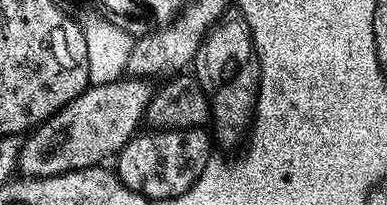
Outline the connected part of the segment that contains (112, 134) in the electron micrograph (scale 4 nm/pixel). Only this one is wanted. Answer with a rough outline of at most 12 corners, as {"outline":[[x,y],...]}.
{"outline":[[122,77],[86,87],[24,140],[33,181],[112,160],[155,94]]}

